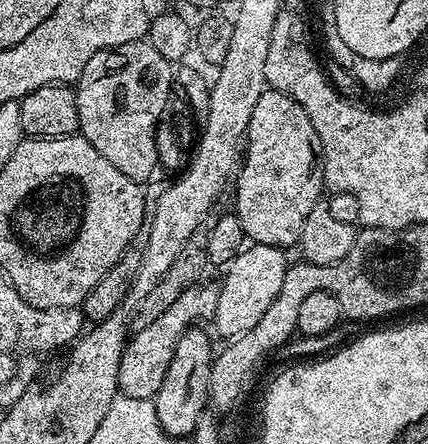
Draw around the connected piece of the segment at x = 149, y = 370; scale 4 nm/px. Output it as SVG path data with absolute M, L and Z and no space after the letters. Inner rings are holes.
M201 282L195 284L178 302L173 302L160 317L154 318L146 330L132 332L130 339L124 346L122 362L118 366L118 392L121 396L152 400L162 386L162 378L166 378L166 370L170 367L170 360L174 358L174 346L178 346L178 338L186 329L199 325L200 320L211 321L218 310L219 287L215 283Z

